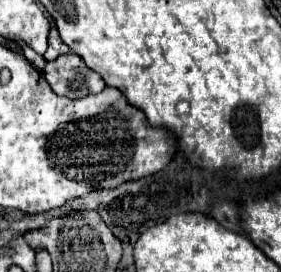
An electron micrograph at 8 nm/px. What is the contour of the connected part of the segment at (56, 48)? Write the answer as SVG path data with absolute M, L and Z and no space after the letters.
M51 27L51 33L49 33L49 49L45 51L45 59L47 61L55 61L59 55L65 55L65 53L69 53L69 47L61 41L57 27Z

